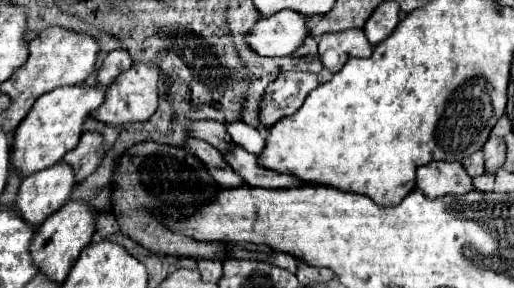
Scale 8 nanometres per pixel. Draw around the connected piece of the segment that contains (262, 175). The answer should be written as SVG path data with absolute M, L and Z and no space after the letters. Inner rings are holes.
M234 147L224 155L228 163L252 185L252 187L268 187L268 189L290 189L290 187L302 187L304 183L290 175L290 173L278 173L278 171L268 171L258 163L258 155L252 155L244 151L242 147Z

